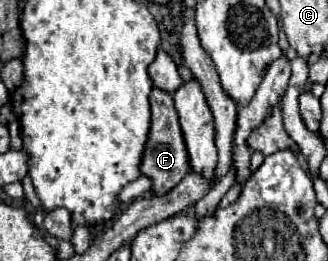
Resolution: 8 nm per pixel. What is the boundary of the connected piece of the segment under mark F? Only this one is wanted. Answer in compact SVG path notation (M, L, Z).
M153 88L149 102L151 102L153 118L151 118L149 140L147 140L143 162L141 162L141 174L153 178L153 192L155 194L165 194L177 182L181 182L181 178L189 172L189 156L185 150L185 140L183 140L183 134L179 128L179 120L177 120L177 112L173 108L171 94L165 90Z

